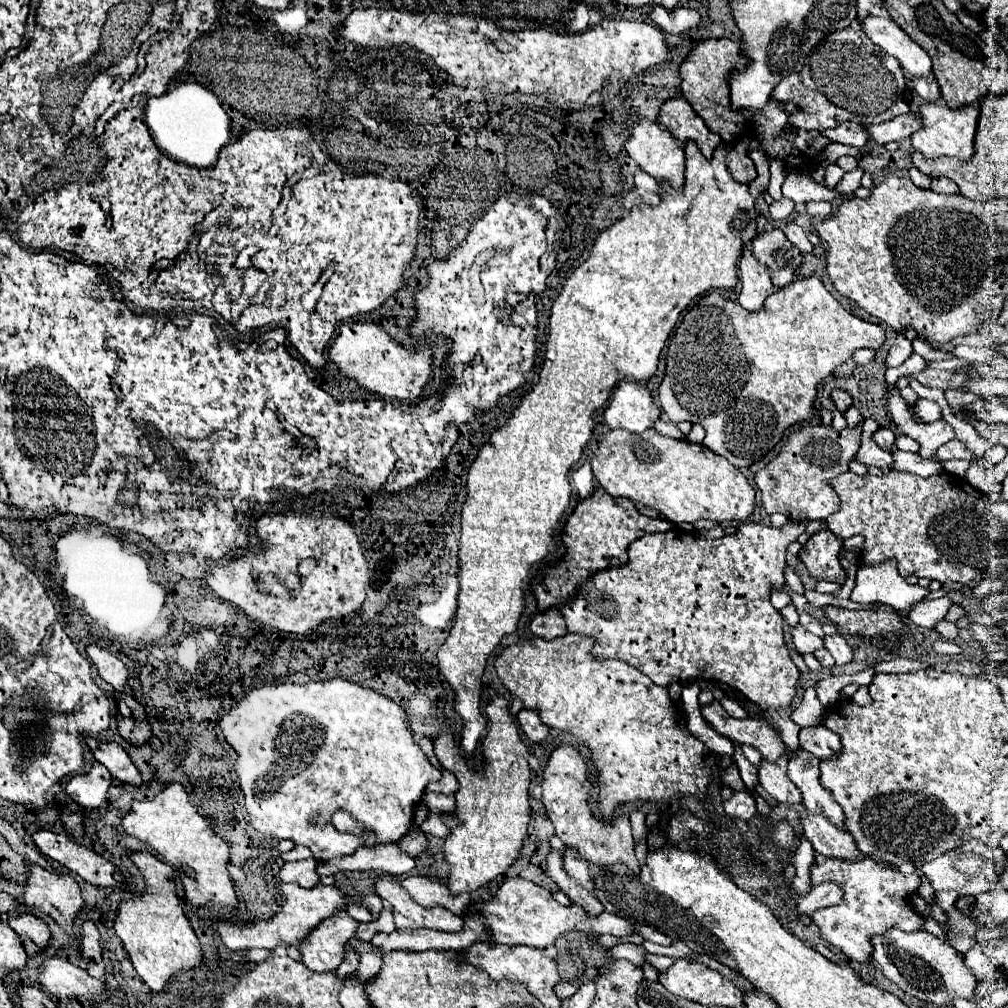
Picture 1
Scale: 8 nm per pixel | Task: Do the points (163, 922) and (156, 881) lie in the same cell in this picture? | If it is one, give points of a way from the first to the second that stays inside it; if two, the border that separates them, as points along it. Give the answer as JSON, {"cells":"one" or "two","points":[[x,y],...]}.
{"cells":"one","points":[[172,919]]}

